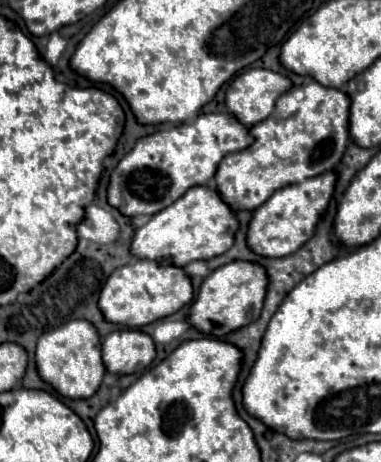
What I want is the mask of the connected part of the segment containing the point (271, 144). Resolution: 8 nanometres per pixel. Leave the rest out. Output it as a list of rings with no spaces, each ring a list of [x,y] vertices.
[[[310,81],[308,85],[286,91],[278,97],[274,111],[250,127],[248,133],[254,137],[254,143],[220,161],[214,177],[216,191],[232,211],[252,211],[274,191],[332,171],[346,149],[348,115],[350,99],[338,89]]]

